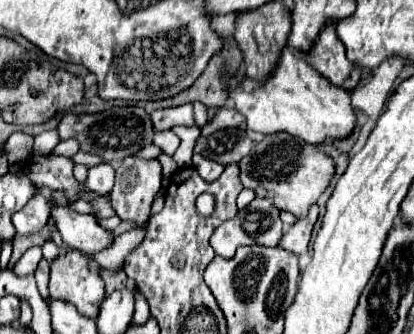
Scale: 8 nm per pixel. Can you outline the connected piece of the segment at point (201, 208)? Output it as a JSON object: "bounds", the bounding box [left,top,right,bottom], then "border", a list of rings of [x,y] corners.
{"bounds":[196,192,215,217],"border":[[[203,192],[196,199],[196,210],[200,216],[207,217],[214,212],[215,209],[215,199],[212,194],[208,192]]]}

